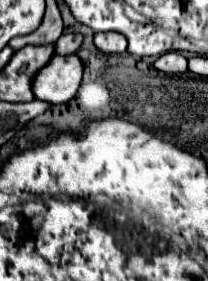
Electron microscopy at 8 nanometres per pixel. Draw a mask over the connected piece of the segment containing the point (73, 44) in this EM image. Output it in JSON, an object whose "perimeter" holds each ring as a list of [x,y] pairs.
{"perimeter":[[[61,35],[55,41],[55,55],[71,55],[81,47],[83,35]]]}

